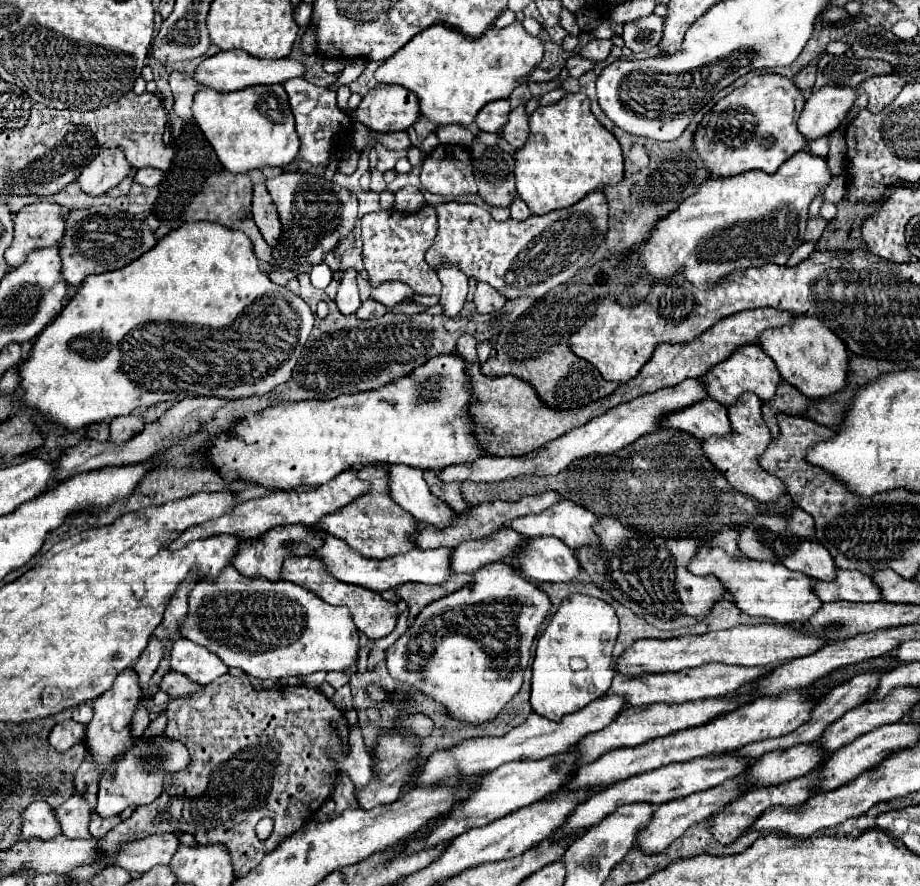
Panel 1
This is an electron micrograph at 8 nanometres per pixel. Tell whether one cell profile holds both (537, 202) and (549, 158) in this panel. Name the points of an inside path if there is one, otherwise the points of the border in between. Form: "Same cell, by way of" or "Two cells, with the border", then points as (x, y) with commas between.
Same cell, by way of (543, 181)

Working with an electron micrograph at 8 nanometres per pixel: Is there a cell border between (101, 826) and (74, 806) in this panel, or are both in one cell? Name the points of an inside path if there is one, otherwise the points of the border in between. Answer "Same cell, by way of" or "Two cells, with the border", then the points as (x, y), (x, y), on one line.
Two cells, with the border (92, 836), (89, 833), (89, 830), (87, 829), (87, 825), (89, 824), (89, 821), (91, 821), (91, 819), (94, 819), (94, 816), (96, 816)

